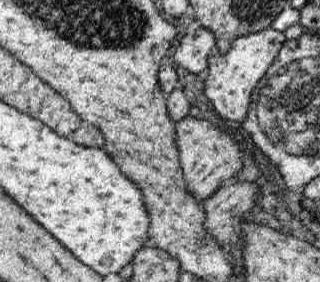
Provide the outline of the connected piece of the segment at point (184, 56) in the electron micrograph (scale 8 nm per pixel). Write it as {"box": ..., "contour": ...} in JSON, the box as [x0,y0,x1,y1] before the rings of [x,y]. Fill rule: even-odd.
{"box":[173,27,215,74],"contour":[[[195,27],[184,33],[176,47],[173,59],[190,74],[198,74],[207,67],[208,57],[215,47],[213,33],[208,28]]]}

